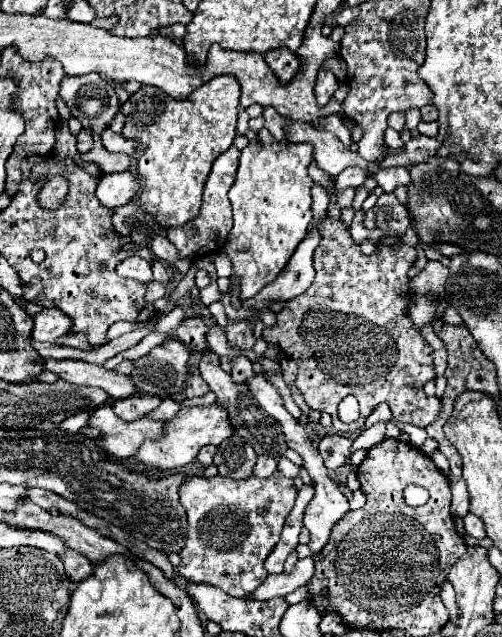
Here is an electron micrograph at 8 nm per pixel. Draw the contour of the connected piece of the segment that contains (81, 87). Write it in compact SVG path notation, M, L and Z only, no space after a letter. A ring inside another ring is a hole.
M96 73L64 77L60 97L66 101L72 115L78 115L82 125L90 127L92 133L102 133L120 109L112 83L100 79Z

